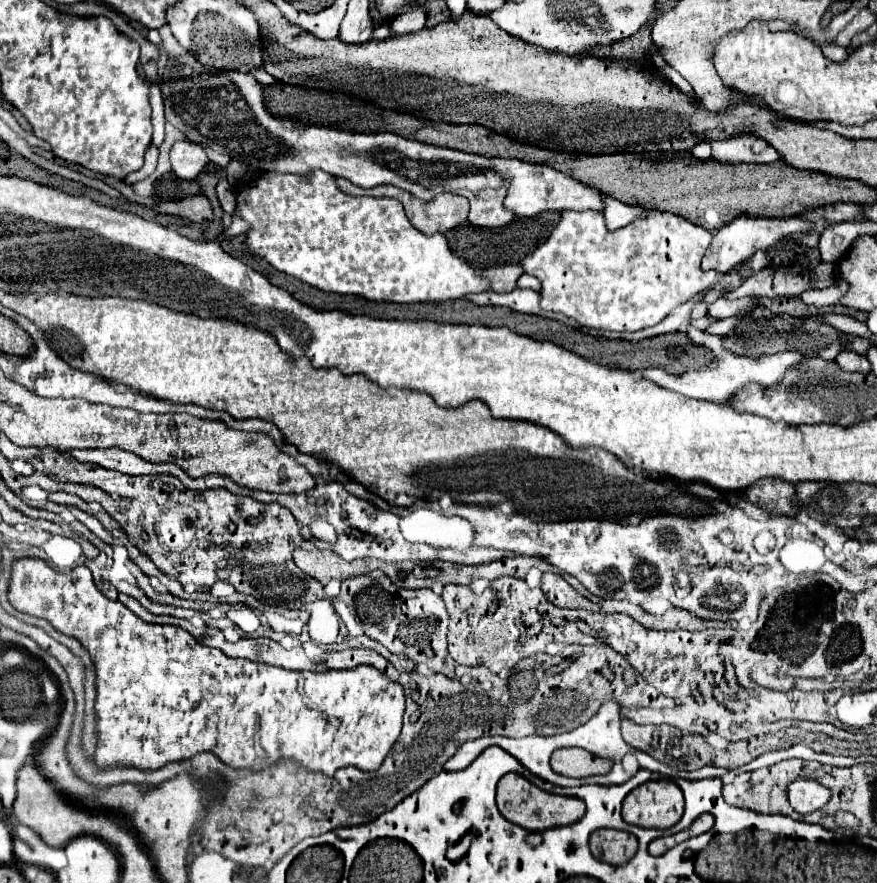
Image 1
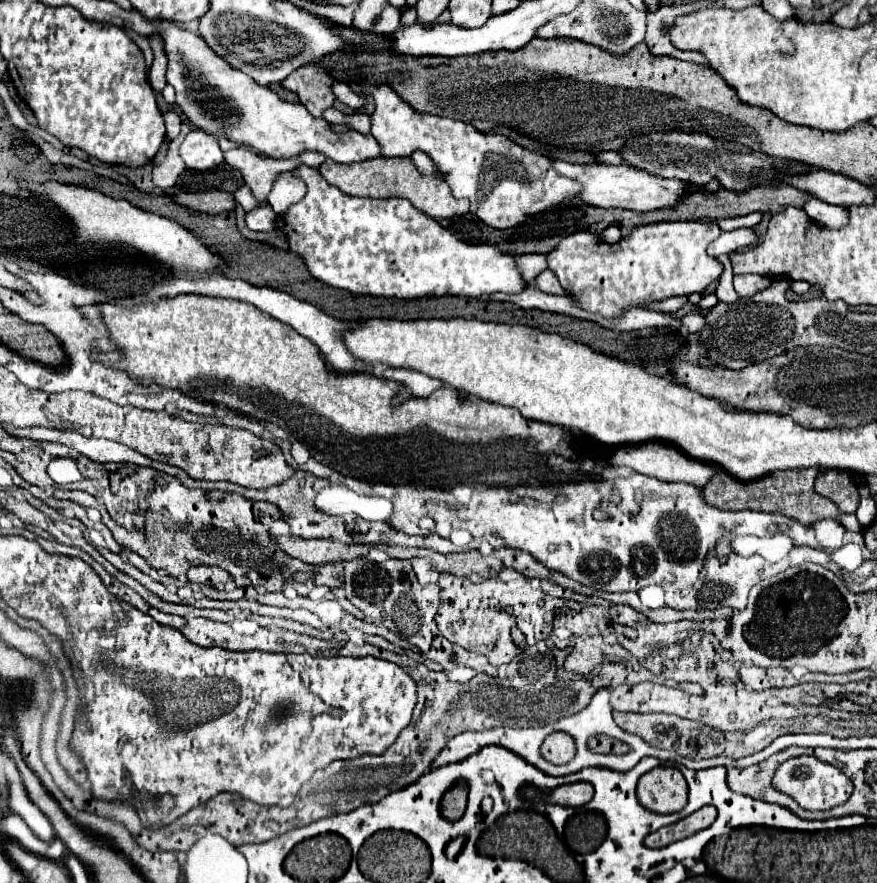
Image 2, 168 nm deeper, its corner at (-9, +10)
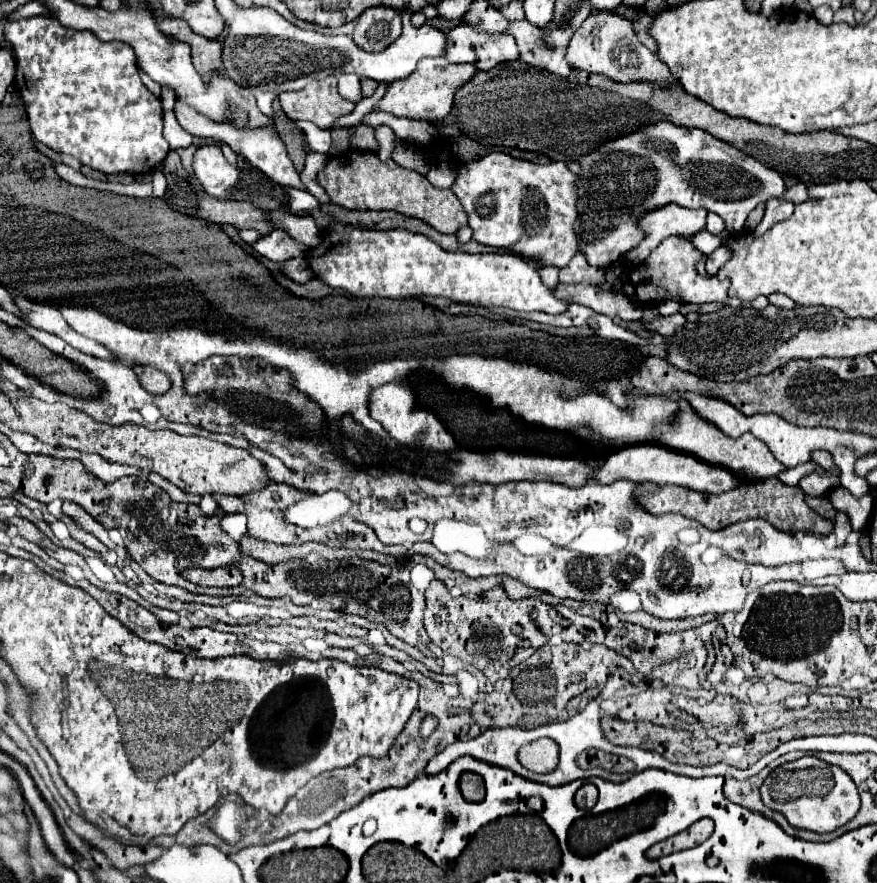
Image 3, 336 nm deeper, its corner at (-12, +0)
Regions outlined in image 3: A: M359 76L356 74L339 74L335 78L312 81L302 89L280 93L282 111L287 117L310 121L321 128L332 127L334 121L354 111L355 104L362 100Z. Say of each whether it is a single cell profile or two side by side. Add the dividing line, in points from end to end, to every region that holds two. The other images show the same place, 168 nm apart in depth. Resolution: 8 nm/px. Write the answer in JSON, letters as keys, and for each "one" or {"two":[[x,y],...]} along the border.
{"A":{"two":[[335,78],[337,90],[355,103]]}}

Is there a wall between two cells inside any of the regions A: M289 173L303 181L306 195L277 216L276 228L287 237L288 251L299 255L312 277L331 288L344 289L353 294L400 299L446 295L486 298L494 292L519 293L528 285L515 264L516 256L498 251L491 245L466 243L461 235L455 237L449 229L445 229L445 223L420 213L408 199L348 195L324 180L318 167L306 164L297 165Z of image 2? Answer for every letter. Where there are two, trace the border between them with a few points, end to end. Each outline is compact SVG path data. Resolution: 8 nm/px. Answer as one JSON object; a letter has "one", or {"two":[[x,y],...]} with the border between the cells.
{"A":"one"}

